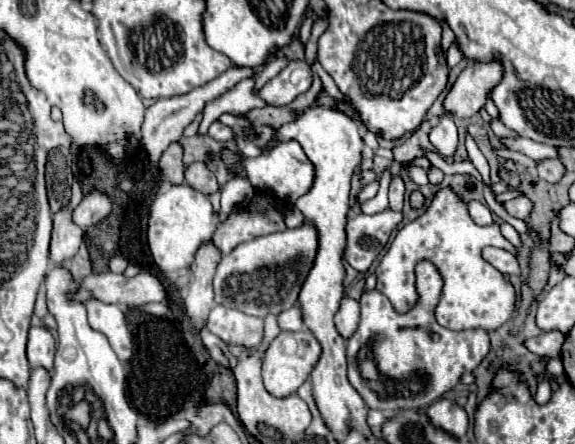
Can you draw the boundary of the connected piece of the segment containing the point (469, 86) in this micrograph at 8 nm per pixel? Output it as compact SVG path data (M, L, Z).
M469 61L453 83L449 95L445 97L447 113L457 117L471 117L481 107L485 107L493 87L501 83L505 69L501 61Z

